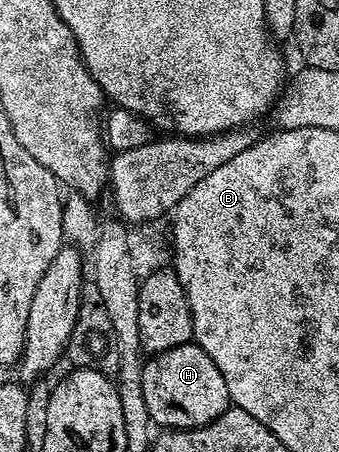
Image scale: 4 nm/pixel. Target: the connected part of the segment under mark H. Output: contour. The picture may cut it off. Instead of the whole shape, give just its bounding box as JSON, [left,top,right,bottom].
[143,341,232,430]

